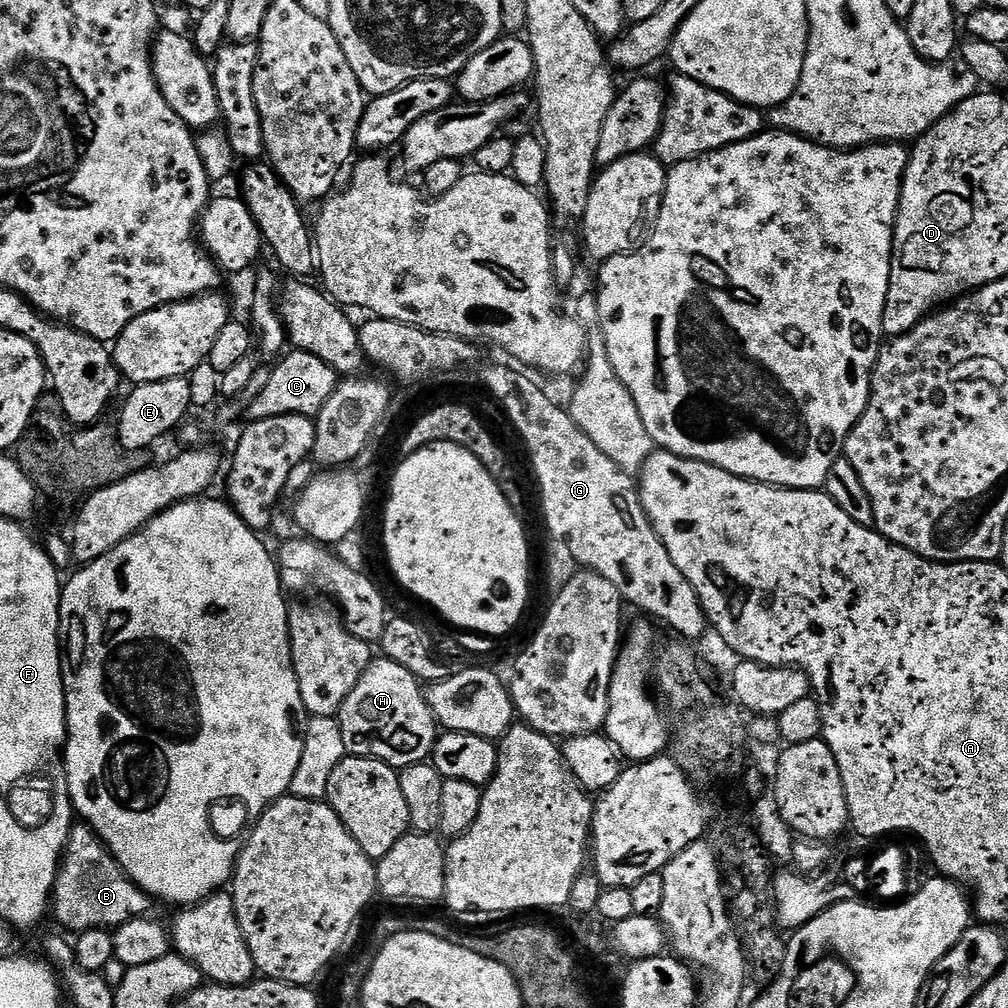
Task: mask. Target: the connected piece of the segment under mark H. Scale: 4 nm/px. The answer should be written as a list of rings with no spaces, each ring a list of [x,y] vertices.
[[[373,659],[341,706],[338,719],[348,755],[370,756],[397,770],[425,763],[436,745],[438,725],[421,681],[393,660]]]

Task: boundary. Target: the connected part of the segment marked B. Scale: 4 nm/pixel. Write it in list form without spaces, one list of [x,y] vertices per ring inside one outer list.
[[[87,826],[73,827],[68,844],[56,871],[56,885],[52,887],[50,912],[72,934],[93,930],[115,930],[135,916],[147,916],[150,898],[128,879],[119,862],[108,853],[96,833]]]

